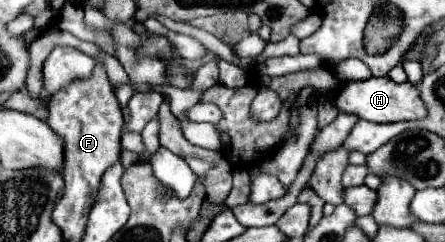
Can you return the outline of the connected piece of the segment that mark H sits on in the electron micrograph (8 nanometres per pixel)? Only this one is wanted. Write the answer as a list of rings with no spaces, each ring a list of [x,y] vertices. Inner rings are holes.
[[[370,78],[364,82],[346,82],[344,88],[338,92],[334,106],[340,112],[356,114],[358,118],[364,118],[368,122],[388,124],[388,122],[406,122],[406,120],[422,120],[424,114],[428,114],[426,104],[420,98],[420,92],[416,86],[404,82],[396,84],[390,78]]]

